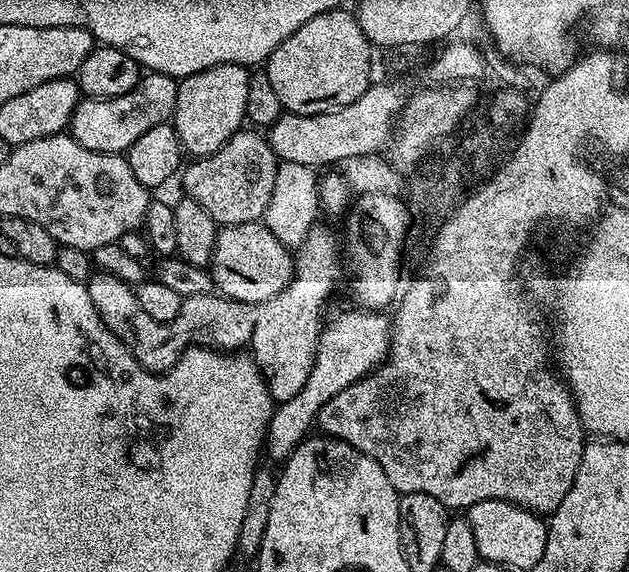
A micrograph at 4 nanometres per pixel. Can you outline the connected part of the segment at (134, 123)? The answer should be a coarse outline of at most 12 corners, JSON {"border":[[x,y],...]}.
{"border":[[147,72],[129,94],[80,99],[69,134],[126,153],[168,123],[179,80]]}

